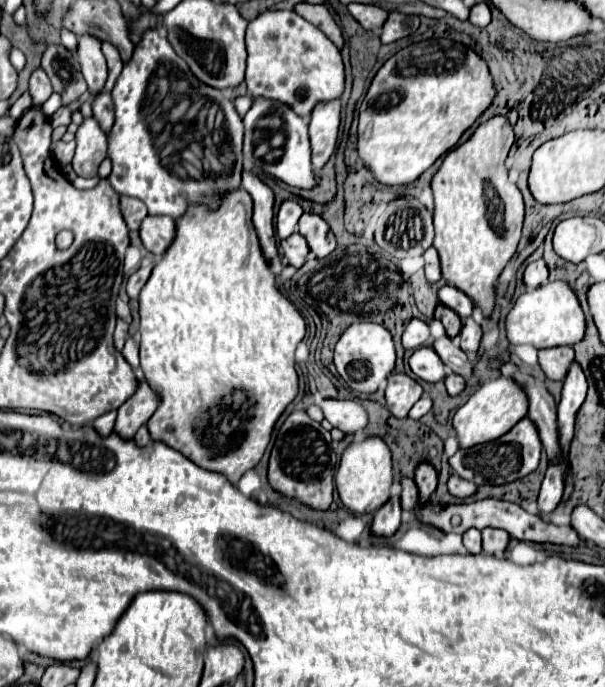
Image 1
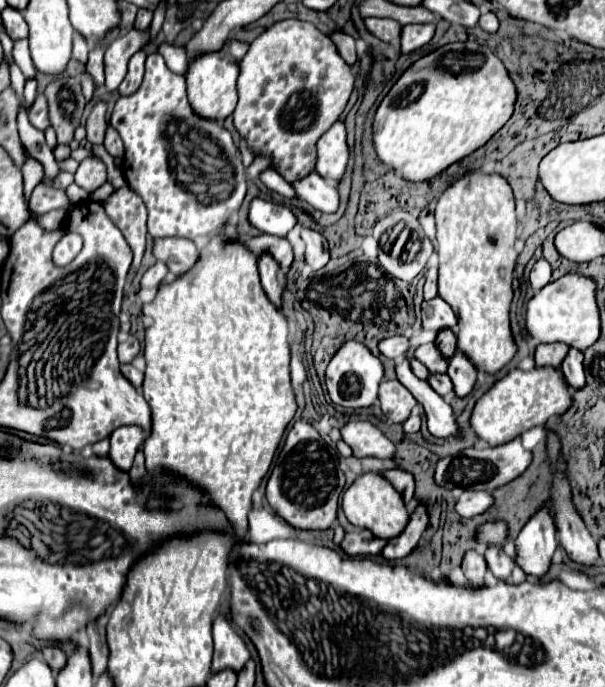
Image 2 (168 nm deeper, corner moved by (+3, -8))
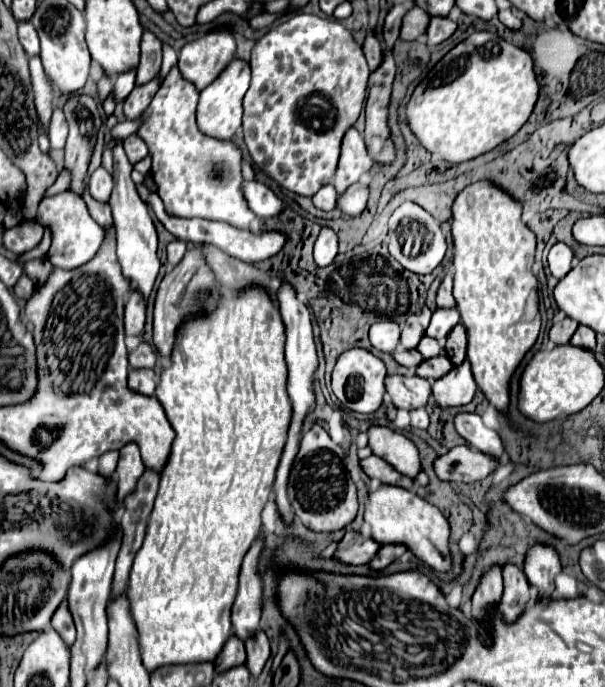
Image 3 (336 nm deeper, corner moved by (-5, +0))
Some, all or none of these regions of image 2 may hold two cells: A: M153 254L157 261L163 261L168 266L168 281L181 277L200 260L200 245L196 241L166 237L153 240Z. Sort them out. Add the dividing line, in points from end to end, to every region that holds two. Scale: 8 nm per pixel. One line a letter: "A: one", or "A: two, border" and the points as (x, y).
A: one

